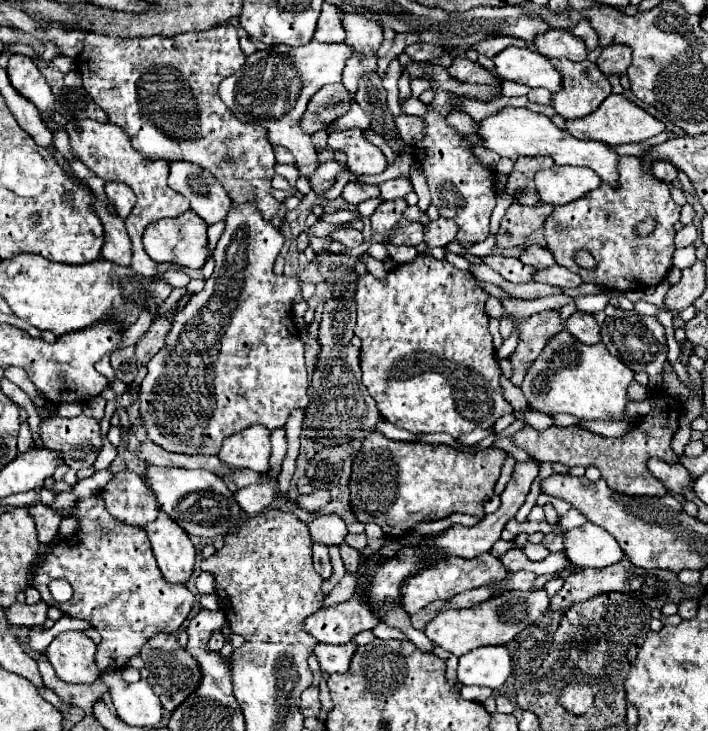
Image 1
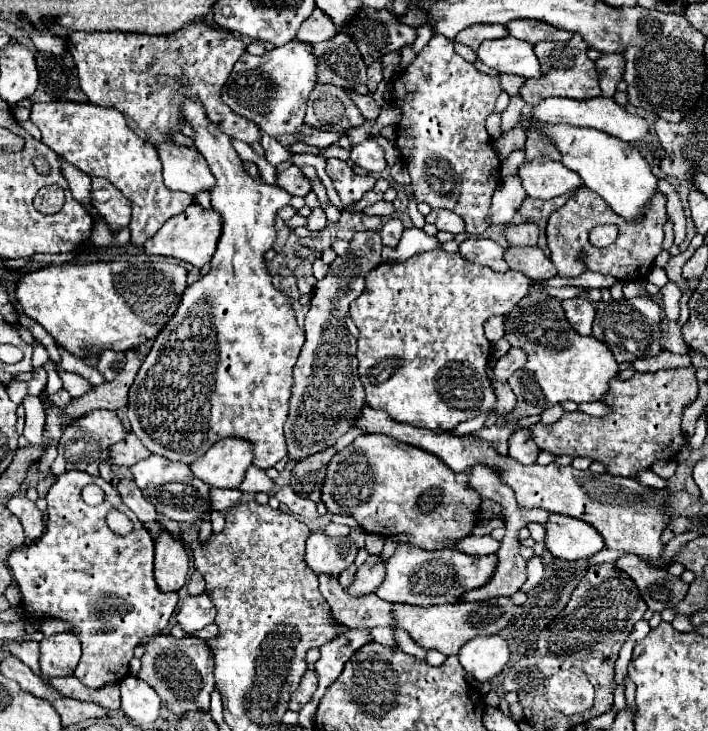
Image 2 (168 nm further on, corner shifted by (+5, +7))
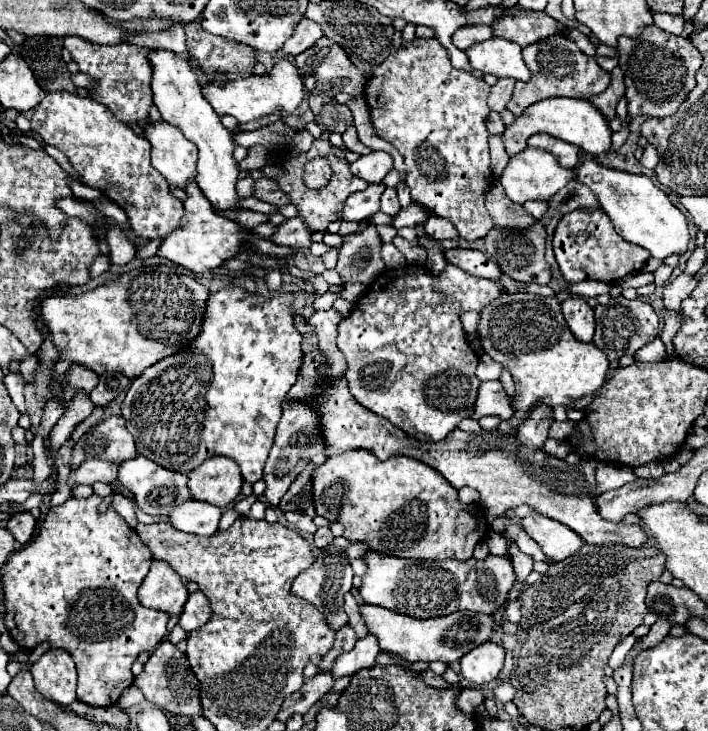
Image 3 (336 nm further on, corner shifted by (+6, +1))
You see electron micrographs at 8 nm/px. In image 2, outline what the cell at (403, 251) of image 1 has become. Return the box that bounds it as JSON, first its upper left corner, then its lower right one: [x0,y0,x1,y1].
[285,231,381,461]

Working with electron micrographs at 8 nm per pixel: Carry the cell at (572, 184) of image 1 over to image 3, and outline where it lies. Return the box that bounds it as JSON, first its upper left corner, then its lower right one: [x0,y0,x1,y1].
[500,147,574,203]

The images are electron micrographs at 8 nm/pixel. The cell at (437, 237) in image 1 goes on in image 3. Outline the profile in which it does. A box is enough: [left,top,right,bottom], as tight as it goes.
[424,215,458,239]

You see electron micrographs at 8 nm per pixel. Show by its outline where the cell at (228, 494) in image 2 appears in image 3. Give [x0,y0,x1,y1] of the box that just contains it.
[170,499,222,535]

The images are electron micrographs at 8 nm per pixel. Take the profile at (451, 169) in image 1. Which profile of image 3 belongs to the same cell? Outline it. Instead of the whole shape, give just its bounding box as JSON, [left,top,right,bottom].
[366,39,494,241]

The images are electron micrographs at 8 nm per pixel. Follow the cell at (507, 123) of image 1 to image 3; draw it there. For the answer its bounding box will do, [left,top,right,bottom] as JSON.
[574,153,690,259]

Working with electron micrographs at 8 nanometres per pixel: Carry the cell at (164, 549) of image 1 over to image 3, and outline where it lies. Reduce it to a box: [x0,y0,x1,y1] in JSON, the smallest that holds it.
[138,559,188,615]

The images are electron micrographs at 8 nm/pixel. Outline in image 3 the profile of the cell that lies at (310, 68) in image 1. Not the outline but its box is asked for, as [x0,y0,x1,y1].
[204,59,304,123]

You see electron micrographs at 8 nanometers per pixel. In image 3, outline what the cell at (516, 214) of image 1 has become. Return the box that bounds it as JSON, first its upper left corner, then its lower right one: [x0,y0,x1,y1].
[548,179,600,213]

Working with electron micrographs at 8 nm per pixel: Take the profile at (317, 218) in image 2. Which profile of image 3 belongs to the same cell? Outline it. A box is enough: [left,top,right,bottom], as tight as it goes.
[272,217,312,249]

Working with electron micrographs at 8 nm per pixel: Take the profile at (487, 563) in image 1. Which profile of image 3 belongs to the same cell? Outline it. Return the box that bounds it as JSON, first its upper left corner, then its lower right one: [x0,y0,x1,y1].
[360,553,514,619]

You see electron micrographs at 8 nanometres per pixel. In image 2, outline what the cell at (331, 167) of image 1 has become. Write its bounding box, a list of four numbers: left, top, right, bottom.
[277,165,311,197]

